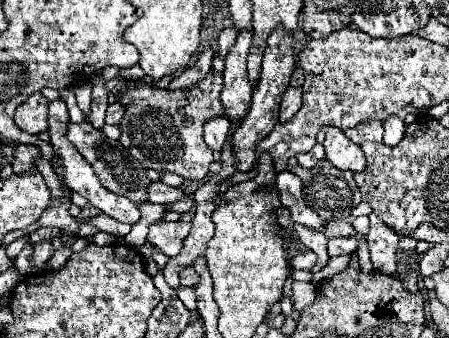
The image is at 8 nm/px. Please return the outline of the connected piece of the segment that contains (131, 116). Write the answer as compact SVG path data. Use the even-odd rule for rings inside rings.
M209 72L201 82L181 88L181 90L161 90L141 80L131 80L127 90L119 94L119 102L125 104L125 116L119 124L119 142L129 150L129 154L141 162L145 168L157 172L173 172L185 180L205 180L209 174L209 164L213 162L213 150L203 142L203 124L223 116L225 108L219 100L223 90L223 74Z

